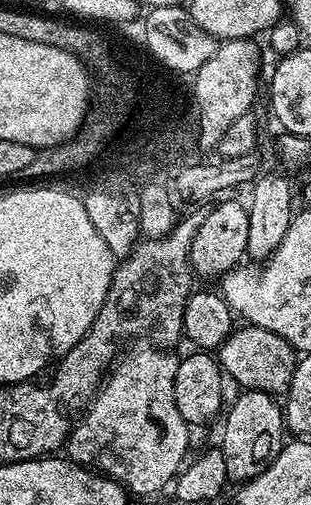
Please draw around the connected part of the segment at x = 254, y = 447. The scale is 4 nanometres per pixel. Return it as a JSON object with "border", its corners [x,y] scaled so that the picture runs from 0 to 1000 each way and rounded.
{"border":[[[794,770],[765,776],[749,804],[723,818],[723,844],[711,850],[704,887],[730,915],[730,941],[740,954],[772,956],[820,949],[897,901],[904,883],[923,871],[923,844],[910,802],[881,780]]]}

